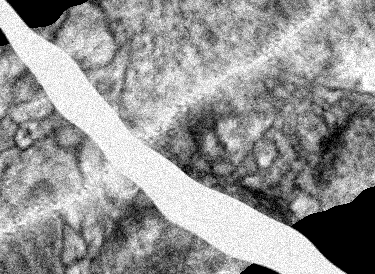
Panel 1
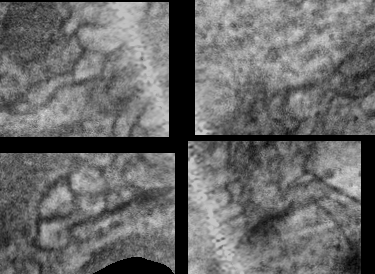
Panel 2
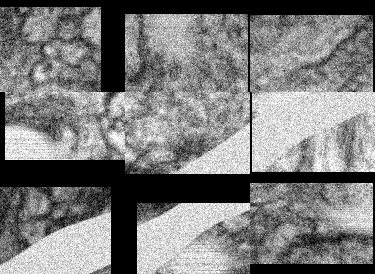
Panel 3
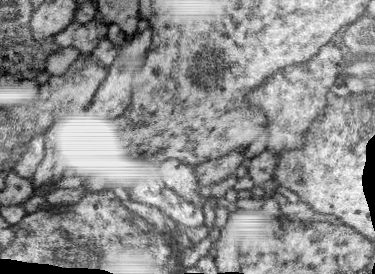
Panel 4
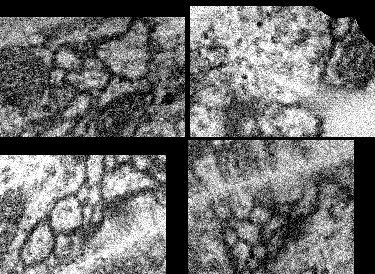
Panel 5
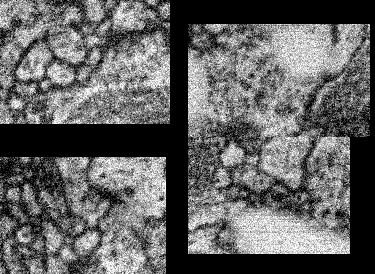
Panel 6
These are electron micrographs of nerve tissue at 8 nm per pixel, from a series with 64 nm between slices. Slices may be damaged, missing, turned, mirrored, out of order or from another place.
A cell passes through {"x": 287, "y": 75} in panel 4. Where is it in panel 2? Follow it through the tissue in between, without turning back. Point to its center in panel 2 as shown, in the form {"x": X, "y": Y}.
{"x": 310, "y": 109}

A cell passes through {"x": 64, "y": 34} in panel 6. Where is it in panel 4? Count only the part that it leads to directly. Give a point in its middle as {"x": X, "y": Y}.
{"x": 35, "y": 154}

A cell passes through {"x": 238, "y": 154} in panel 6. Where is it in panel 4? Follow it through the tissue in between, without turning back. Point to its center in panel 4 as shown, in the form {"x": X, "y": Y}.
{"x": 88, "y": 12}

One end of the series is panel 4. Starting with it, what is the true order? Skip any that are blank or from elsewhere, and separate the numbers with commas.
4, 3, 1, 2, 5, 6

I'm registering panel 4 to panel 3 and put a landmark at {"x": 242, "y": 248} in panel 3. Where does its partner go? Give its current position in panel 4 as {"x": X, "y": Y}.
{"x": 189, "y": 212}

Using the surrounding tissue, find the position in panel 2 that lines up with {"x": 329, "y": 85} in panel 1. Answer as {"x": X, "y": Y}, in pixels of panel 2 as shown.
{"x": 304, "y": 166}

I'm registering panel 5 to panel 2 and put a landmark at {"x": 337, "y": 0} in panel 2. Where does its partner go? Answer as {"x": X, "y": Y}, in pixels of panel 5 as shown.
{"x": 297, "y": 15}

